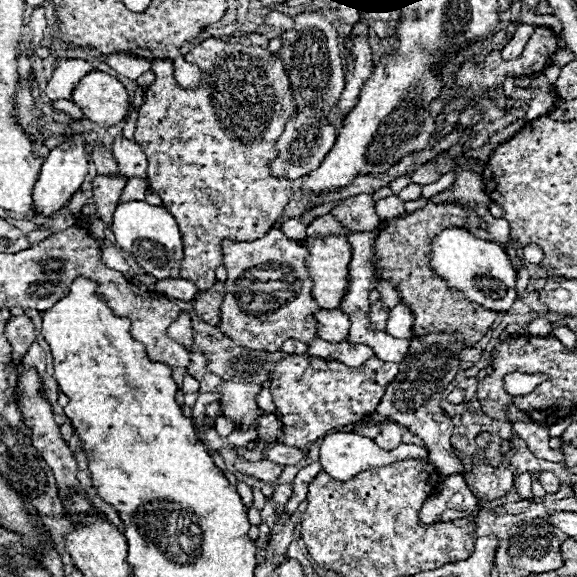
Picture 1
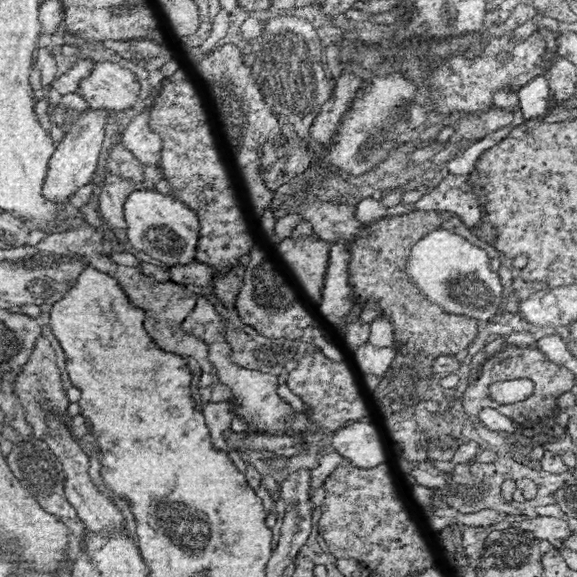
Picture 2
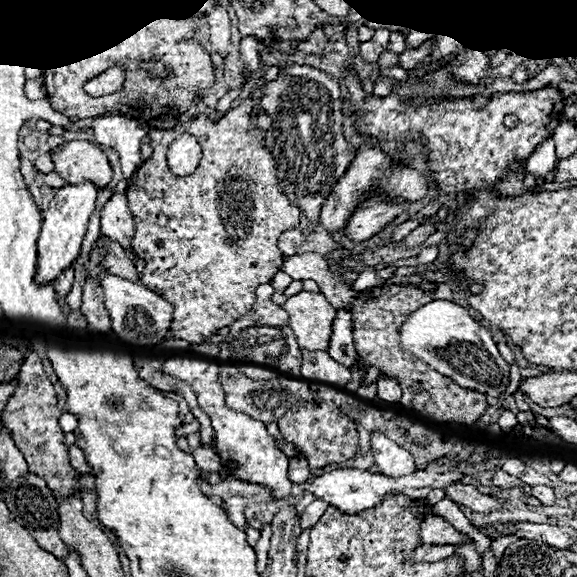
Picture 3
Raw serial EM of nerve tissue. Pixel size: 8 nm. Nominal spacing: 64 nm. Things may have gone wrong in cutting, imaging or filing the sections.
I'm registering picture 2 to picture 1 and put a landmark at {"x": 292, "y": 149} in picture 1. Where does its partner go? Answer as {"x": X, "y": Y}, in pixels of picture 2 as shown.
{"x": 270, "y": 160}

